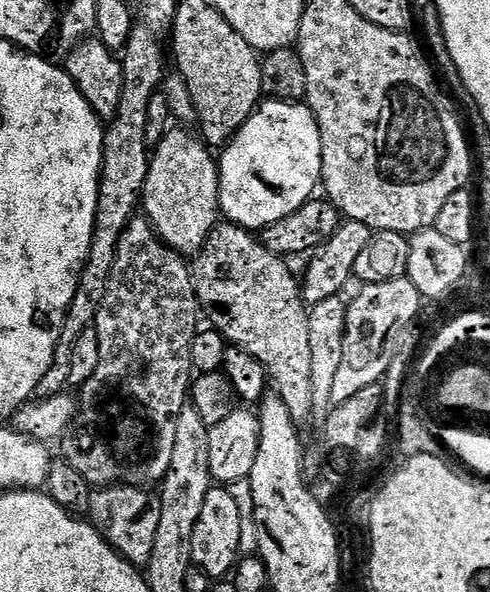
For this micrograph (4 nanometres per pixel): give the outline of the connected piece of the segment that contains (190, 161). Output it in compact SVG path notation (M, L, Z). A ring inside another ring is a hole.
M188 128L169 129L163 140L154 147L142 199L143 217L147 218L170 249L185 256L199 254L222 218L217 155L207 142L193 131L192 134Z

